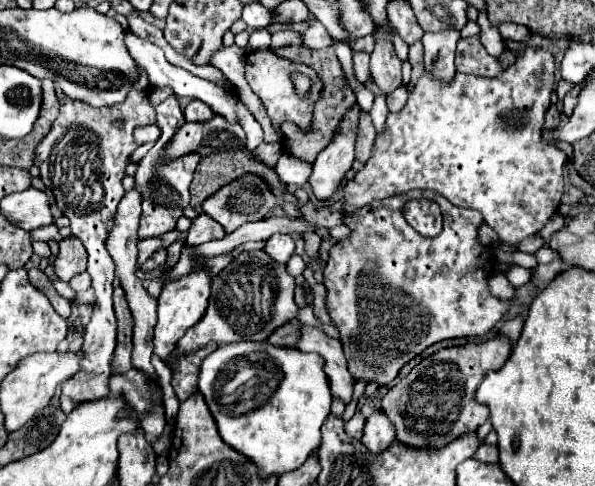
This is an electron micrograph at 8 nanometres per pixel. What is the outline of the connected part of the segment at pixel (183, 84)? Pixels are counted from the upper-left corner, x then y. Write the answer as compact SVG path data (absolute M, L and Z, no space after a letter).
M129 30L125 32L125 46L127 46L131 58L133 58L139 66L143 66L143 68L149 72L149 82L154 89L163 87L173 88L175 96L190 96L193 99L200 99L201 102L209 104L209 108L213 110L213 114L225 118L229 124L237 124L237 122L239 122L239 118L237 118L237 104L235 104L235 100L233 100L221 86L217 86L217 84L213 84L213 82L209 82L209 80L197 78L197 76L193 76L191 72L187 72L187 70L183 70L183 68L171 66L171 64L165 60L163 50L161 50L159 46L151 44L149 40L143 40L143 38L135 36L135 34L129 32Z

